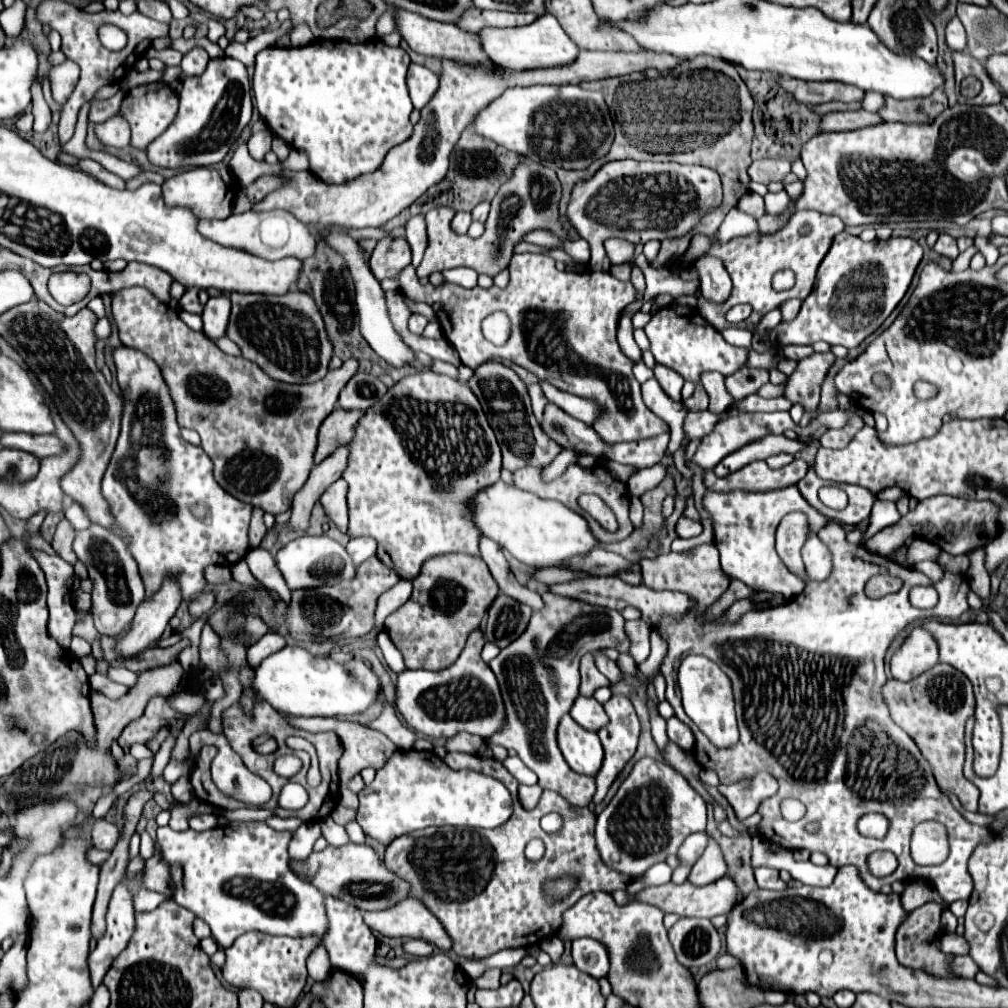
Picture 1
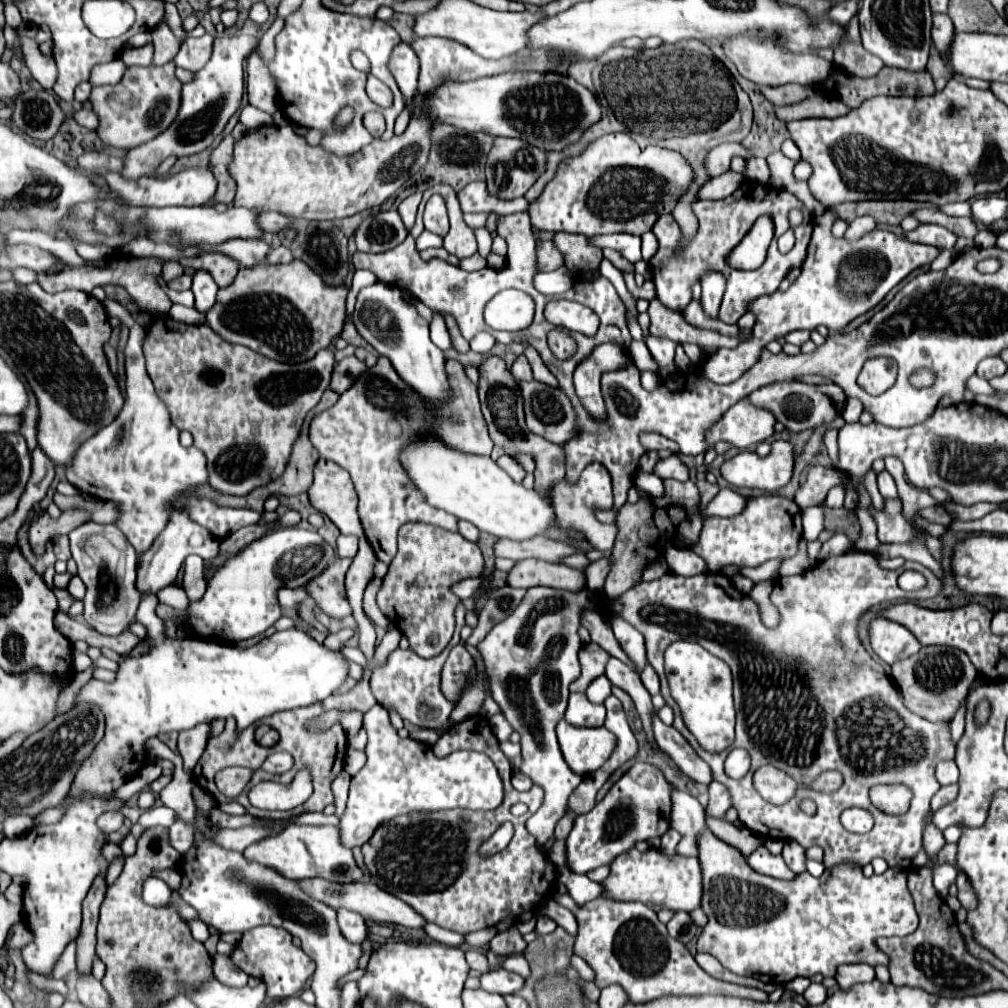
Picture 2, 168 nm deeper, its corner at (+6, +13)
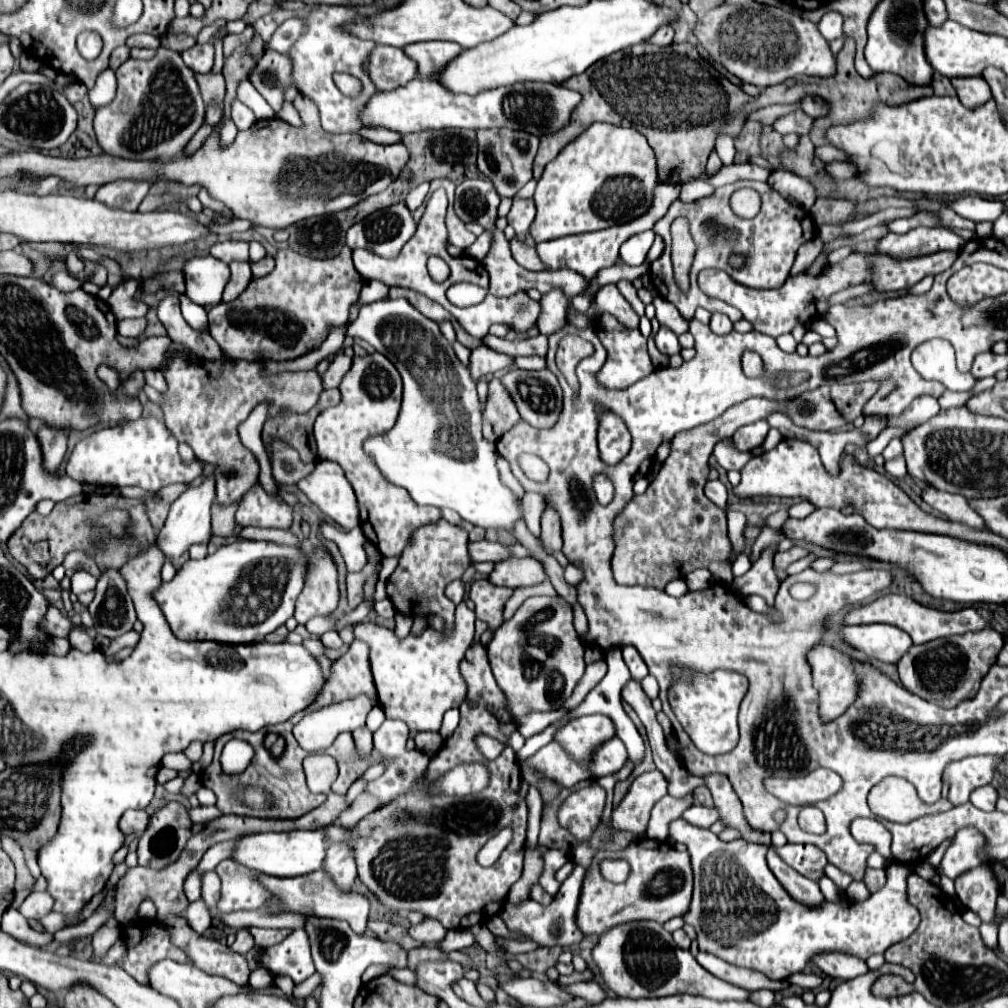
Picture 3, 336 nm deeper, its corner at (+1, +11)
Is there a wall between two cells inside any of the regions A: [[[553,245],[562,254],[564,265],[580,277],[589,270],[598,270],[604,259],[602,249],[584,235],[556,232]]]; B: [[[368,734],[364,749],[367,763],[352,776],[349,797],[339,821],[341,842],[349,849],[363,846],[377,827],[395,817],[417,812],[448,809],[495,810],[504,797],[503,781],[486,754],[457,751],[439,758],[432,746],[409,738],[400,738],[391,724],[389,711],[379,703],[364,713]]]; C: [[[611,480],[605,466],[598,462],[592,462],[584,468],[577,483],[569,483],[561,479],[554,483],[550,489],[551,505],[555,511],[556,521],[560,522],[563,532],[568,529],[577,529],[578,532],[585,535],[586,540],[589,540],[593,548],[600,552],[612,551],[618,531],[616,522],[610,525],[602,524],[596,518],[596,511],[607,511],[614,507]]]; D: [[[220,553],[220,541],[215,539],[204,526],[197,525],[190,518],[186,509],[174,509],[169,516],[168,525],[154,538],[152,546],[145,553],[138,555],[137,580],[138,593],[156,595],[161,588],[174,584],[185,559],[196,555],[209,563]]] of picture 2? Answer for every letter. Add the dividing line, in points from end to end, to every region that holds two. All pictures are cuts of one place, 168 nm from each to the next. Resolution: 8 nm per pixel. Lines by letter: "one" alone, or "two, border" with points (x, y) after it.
A: one
B: one
C: one
D: one

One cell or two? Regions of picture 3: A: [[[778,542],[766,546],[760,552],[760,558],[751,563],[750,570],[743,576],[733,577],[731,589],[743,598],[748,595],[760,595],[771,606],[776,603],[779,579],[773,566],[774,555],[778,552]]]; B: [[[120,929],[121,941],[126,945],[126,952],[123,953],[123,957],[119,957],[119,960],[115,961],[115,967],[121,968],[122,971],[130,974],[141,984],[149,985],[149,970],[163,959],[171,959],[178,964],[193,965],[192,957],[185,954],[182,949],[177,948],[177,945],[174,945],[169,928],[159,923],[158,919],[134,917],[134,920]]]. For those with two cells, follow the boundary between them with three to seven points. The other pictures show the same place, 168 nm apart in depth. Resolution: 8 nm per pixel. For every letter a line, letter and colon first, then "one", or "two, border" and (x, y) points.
A: one
B: one

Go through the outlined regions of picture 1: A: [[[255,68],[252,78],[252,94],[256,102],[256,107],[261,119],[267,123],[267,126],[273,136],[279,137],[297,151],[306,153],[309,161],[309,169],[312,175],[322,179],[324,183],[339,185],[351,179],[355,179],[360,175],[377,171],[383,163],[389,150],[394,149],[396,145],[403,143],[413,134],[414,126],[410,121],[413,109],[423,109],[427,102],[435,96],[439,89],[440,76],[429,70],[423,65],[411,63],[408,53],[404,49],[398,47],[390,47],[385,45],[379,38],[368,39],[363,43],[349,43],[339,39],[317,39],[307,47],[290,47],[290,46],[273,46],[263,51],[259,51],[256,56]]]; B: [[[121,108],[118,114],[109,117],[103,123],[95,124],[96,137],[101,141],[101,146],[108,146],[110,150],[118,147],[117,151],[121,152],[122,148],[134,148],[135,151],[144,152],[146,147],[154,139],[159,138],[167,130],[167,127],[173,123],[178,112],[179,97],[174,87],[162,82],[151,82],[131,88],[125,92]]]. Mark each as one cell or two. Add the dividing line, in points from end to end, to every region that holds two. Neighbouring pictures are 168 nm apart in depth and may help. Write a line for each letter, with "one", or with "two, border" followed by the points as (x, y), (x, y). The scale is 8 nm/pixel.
A: two, border (411, 63), (406, 72), (405, 81), (414, 108)
B: two, border (118, 114), (129, 125), (129, 144), (131, 146)

